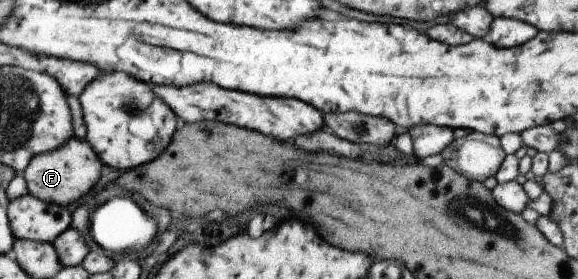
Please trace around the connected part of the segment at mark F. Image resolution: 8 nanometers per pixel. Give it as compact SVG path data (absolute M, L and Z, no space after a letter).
M73 136L63 146L43 154L35 154L25 167L22 174L26 184L27 194L37 198L41 202L56 204L70 208L73 206L73 200L83 196L97 180L102 173L103 163L98 155L87 144L87 141L79 140Z

